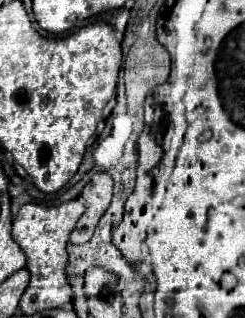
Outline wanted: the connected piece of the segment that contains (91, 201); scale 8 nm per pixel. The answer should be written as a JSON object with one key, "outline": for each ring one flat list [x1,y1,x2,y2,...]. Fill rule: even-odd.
{"outline":[[96,172,92,176,92,180,84,186,82,198,84,198,86,212,78,220,74,232,70,234,72,244,86,244,92,238,94,228,98,226,98,222,100,222,102,214,106,212,106,208,110,206,112,186,114,186,114,182,106,172]]}

